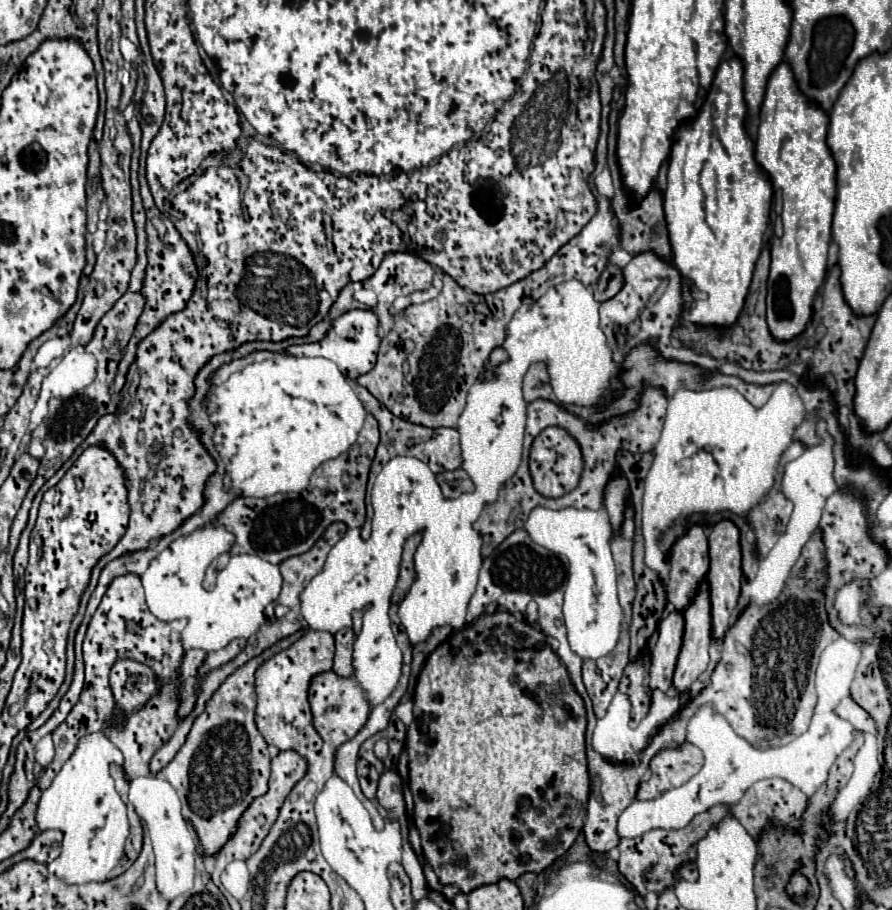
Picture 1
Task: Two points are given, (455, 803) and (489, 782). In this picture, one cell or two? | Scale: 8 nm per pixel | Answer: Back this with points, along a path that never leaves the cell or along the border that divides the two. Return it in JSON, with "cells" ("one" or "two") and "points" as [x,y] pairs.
{"cells":"one","points":[[457,783],[467,782],[481,774]]}

